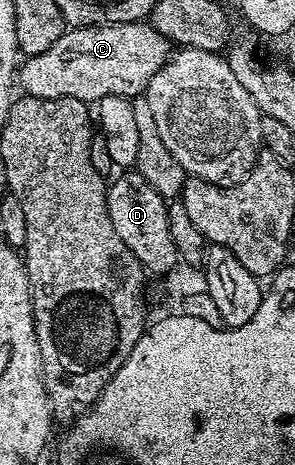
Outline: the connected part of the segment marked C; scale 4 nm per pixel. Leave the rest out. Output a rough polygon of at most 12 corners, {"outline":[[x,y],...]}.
{"outline":[[143,21],[71,27],[18,66],[26,96],[146,94],[172,42]]}

